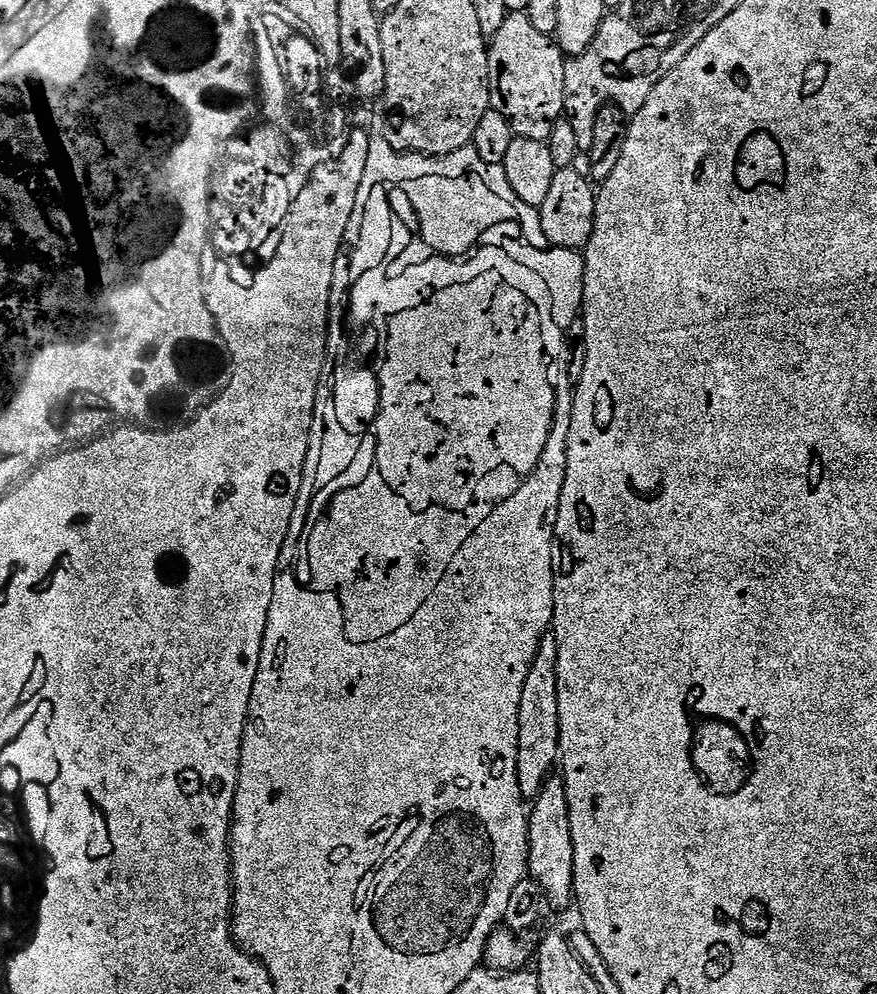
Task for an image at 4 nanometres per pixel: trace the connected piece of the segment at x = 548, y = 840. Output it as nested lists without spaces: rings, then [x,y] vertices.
[[[553,774],[531,801],[528,814],[528,870],[539,884],[545,901],[556,908],[574,900],[574,834],[570,834],[570,802],[566,798],[563,775]]]

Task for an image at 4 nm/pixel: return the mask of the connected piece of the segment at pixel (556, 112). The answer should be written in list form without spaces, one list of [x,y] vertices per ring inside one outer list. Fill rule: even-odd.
[[[509,12],[498,34],[490,37],[488,46],[488,85],[492,91],[492,108],[512,123],[513,133],[522,138],[549,141],[556,121],[564,116],[564,83],[566,57],[555,39],[542,34],[530,23],[527,12]]]

